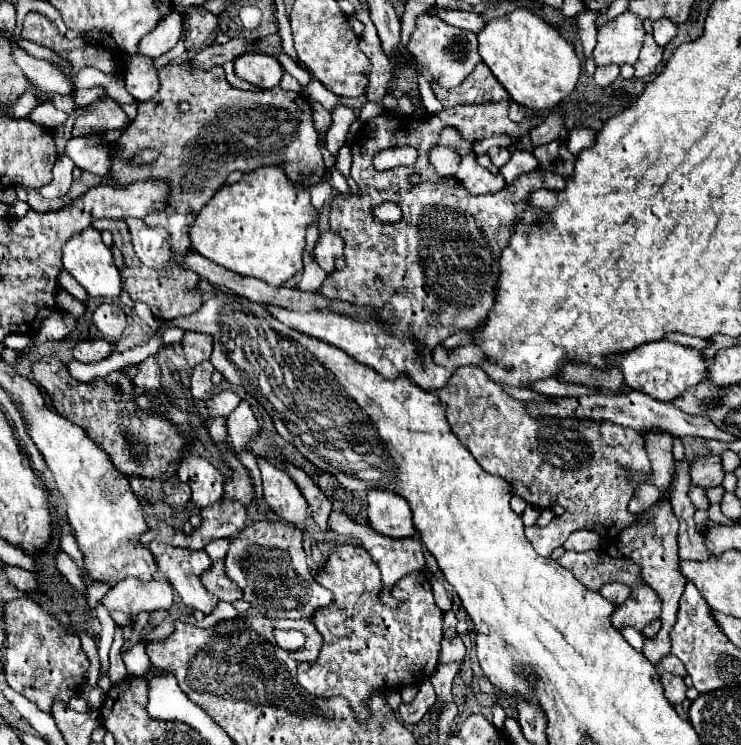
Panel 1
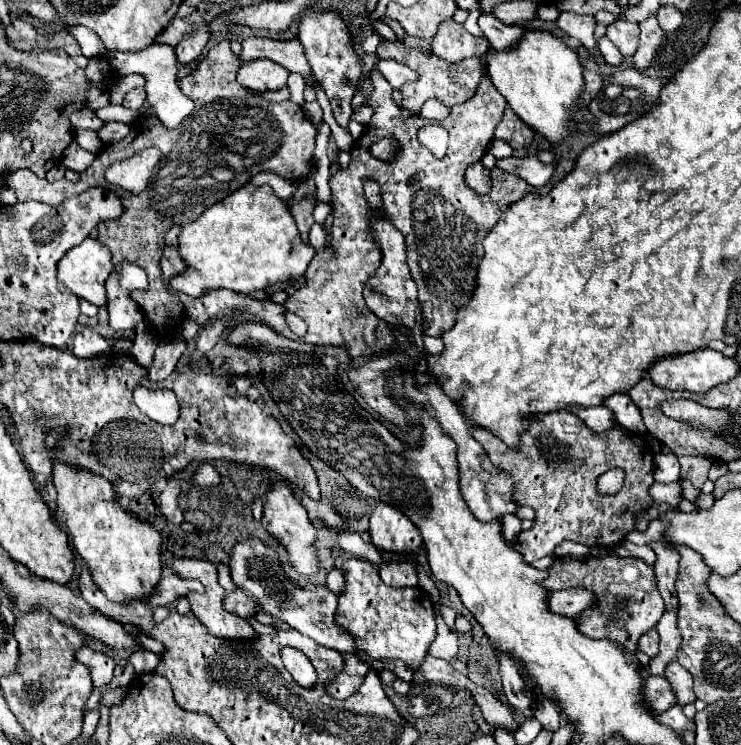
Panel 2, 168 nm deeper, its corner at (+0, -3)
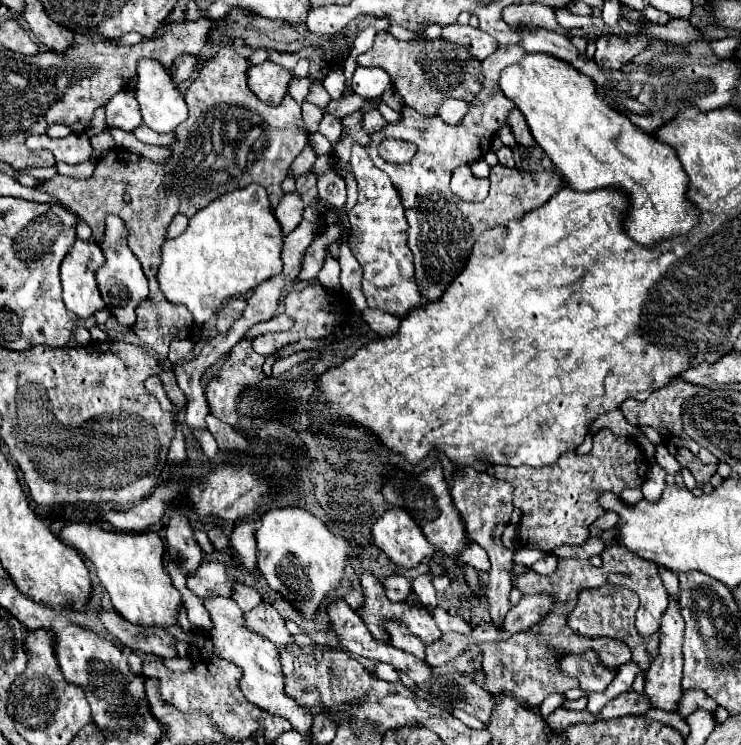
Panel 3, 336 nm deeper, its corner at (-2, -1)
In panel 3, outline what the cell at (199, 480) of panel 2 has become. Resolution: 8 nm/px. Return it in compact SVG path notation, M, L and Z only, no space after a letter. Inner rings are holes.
M198 430L198 432L196 432L196 440L200 442L202 452L206 454L206 458L214 460L214 458L216 458L216 452L218 452L218 446L216 446L214 436L212 436L208 430Z

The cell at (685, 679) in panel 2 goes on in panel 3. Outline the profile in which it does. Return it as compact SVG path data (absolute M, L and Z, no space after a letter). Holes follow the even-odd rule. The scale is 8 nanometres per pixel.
M684 690L684 698L680 698L680 716L686 718L688 714L692 714L698 708L714 712L716 706L718 704L710 696L706 696L704 692L700 692L700 690Z

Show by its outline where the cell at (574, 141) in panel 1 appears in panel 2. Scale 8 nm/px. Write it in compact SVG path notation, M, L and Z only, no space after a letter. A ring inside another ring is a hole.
M536 156L502 158L502 160L496 162L496 166L500 170L504 170L504 172L510 172L510 174L522 178L530 186L544 186L552 178L552 174L554 174L554 166L542 164Z

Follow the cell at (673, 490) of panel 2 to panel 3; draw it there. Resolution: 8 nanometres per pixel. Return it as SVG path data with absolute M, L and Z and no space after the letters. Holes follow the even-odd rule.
M652 464L648 476L646 476L646 482L642 484L642 494L646 500L660 500L660 494L666 486L666 472L658 466L658 464Z

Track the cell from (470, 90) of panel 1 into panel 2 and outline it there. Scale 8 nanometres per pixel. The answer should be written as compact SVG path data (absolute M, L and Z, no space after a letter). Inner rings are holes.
M380 42L378 50L376 50L376 56L380 60L396 60L408 68L412 68L416 74L418 74L418 80L414 82L406 82L400 92L402 92L402 106L408 108L410 112L418 114L422 104L428 100L428 98L438 98L442 100L446 106L456 106L456 104L462 104L466 100L470 100L478 88L478 80L482 78L482 72L484 72L484 66L480 62L480 58L466 58L462 60L462 64L450 64L446 62L444 58L438 58L434 56L432 52L426 52L426 50L418 50L418 48L408 48L400 42Z

